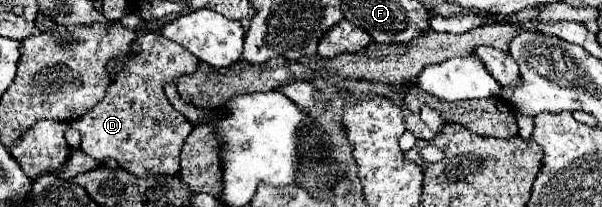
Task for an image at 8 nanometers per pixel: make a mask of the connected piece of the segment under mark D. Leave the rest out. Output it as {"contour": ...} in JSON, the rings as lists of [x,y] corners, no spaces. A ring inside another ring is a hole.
{"contour":[[[154,32],[140,34],[134,48],[138,48],[138,52],[134,52],[134,56],[126,60],[122,72],[114,76],[106,96],[86,112],[86,116],[74,120],[82,134],[80,148],[100,162],[116,160],[120,168],[134,176],[170,176],[178,172],[178,154],[193,125],[170,106],[162,88],[182,74],[192,74],[198,66],[198,58],[180,44]]]}

